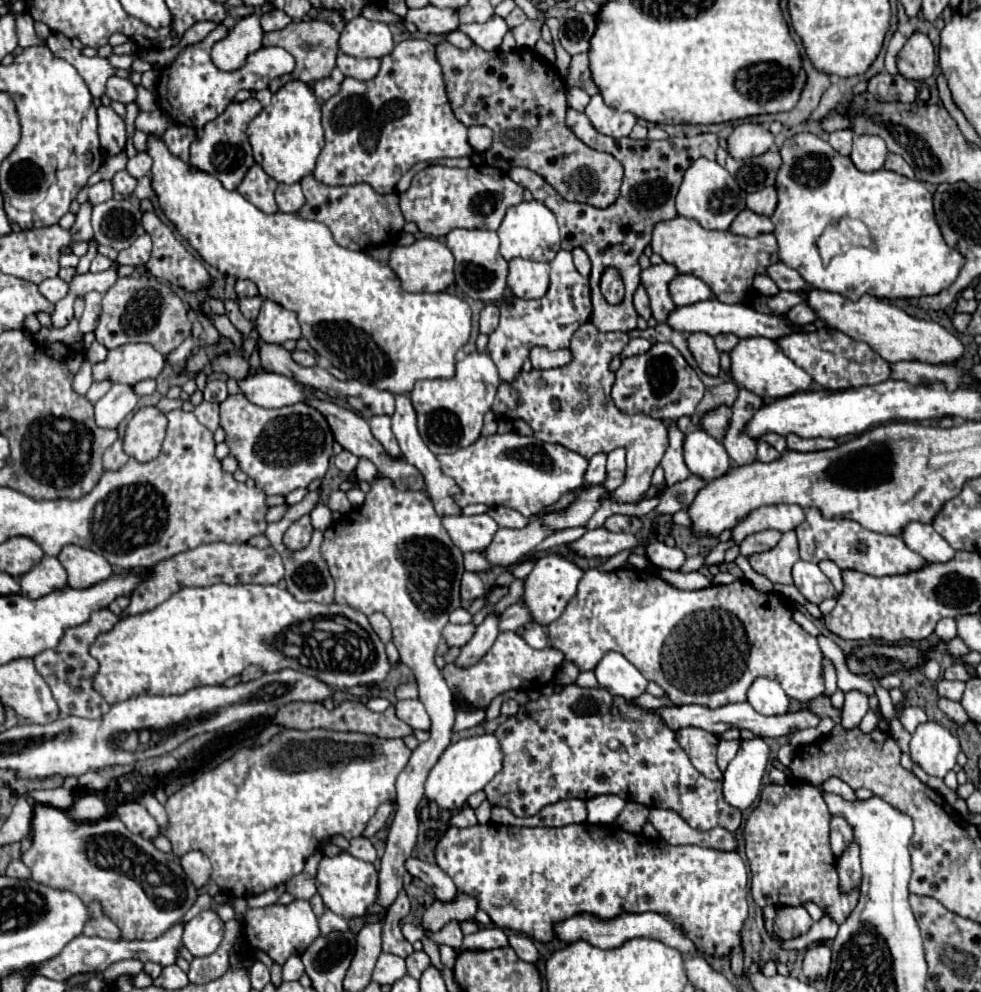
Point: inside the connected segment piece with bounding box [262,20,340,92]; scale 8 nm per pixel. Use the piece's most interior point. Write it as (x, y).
(314, 43)

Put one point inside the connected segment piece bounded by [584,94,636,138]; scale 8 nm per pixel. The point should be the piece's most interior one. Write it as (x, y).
(606, 120)

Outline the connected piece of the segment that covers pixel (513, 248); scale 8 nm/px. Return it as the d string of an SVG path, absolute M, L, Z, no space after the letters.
M524 200L518 206L508 208L498 228L498 236L500 236L500 254L504 256L504 260L526 258L526 260L538 260L538 262L550 262L560 250L560 234L558 234L556 216L540 200L530 200L530 202Z

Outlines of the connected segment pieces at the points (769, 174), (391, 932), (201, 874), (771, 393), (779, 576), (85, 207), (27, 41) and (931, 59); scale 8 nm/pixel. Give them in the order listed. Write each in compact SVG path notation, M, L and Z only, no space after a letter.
M766 152L762 156L748 158L748 160L734 160L728 156L726 170L734 176L734 180L744 192L752 194L758 192L760 188L776 184L776 172L780 164L782 158L778 152Z
M402 890L398 894L396 902L390 906L386 920L384 920L384 930L382 930L382 950L384 952L396 954L396 956L402 956L402 958L406 958L408 954L414 952L412 944L400 932L402 914L408 914L408 912L410 912L410 902L408 902L408 896L404 894L404 890Z
M192 850L192 852L188 852L188 854L182 856L182 868L184 868L186 876L192 880L192 884L198 890L208 882L210 872L212 872L212 866L210 866L208 856L204 856L198 850Z
M748 338L748 340L740 340L738 346L730 352L732 358L732 378L736 380L736 384L740 388L746 388L750 392L754 392L760 398L784 398L796 392L804 392L810 388L812 384L812 376L808 376L808 372L804 372L802 368L798 368L776 344L776 340L768 340L768 338Z
M794 530L784 532L776 548L760 554L752 554L750 566L754 572L766 576L772 584L792 584L792 566L800 560L798 542Z
M88 202L80 204L76 222L74 222L74 226L70 228L72 240L90 240L90 238L94 236L94 234L92 234L92 226L90 226L90 212L92 212L92 204L88 204Z
M30 14L16 16L16 36L18 36L18 46L22 46L22 48L36 46L36 44L46 44L46 40L42 40L36 34L34 22L30 22L30 20L32 20Z
M914 32L898 54L898 72L908 80L926 80L934 74L936 54L930 38Z

